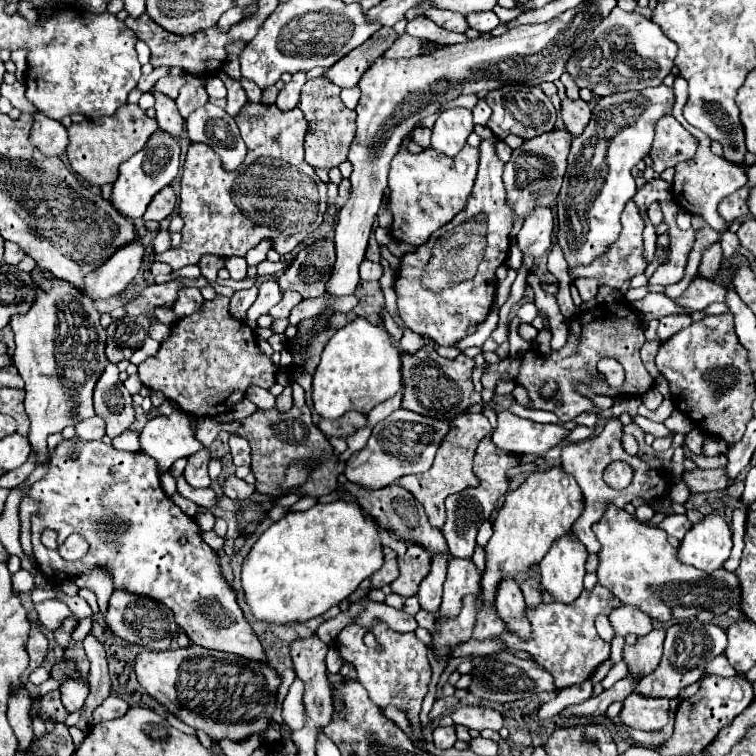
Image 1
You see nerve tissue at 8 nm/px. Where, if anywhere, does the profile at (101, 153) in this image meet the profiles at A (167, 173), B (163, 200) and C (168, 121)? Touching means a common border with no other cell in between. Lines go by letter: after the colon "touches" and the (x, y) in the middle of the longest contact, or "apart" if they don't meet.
A: touches (132, 155)
B: apart
C: touches (157, 123)

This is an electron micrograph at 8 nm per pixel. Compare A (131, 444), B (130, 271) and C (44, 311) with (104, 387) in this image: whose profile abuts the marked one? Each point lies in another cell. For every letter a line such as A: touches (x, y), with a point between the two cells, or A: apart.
A: touches (121, 432)
B: apart
C: touches (94, 387)

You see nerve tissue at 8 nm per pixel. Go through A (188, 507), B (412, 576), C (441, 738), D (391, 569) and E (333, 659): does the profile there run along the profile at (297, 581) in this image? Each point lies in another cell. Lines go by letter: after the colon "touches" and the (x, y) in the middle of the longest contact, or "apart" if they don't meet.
A: apart
B: touches (378, 535)
C: apart
D: touches (382, 563)
E: apart

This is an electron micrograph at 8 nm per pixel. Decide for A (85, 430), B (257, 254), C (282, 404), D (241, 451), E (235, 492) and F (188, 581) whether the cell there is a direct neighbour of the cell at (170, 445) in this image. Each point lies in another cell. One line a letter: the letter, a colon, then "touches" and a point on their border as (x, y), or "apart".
A: apart
B: apart
C: apart
D: apart
E: apart
F: touches (152, 458)

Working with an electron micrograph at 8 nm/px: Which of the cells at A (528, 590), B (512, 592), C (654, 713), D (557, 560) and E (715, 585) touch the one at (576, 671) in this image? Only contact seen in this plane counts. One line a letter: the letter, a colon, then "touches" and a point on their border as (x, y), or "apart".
A: touches (532, 607)
B: touches (508, 631)
C: apart
D: touches (572, 601)
E: touches (610, 592)

